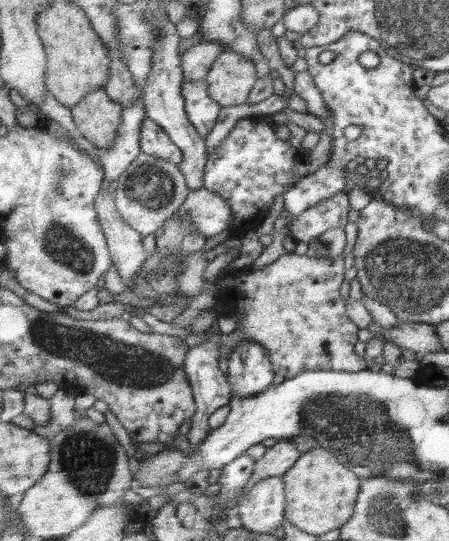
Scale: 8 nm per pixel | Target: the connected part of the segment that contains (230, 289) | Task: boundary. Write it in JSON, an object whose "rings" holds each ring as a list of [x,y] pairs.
{"rings":[[[287,252],[274,262],[259,269],[244,268],[228,274],[219,274],[214,279],[217,316],[236,316],[238,327],[232,333],[222,336],[222,355],[230,358],[236,345],[246,339],[262,343],[270,353],[275,373],[282,373],[285,379],[292,379],[307,371],[330,370],[343,372],[362,371],[366,362],[352,352],[356,342],[356,326],[350,318],[344,316],[344,305],[340,300],[338,288],[342,282],[342,258],[312,258]]]}

